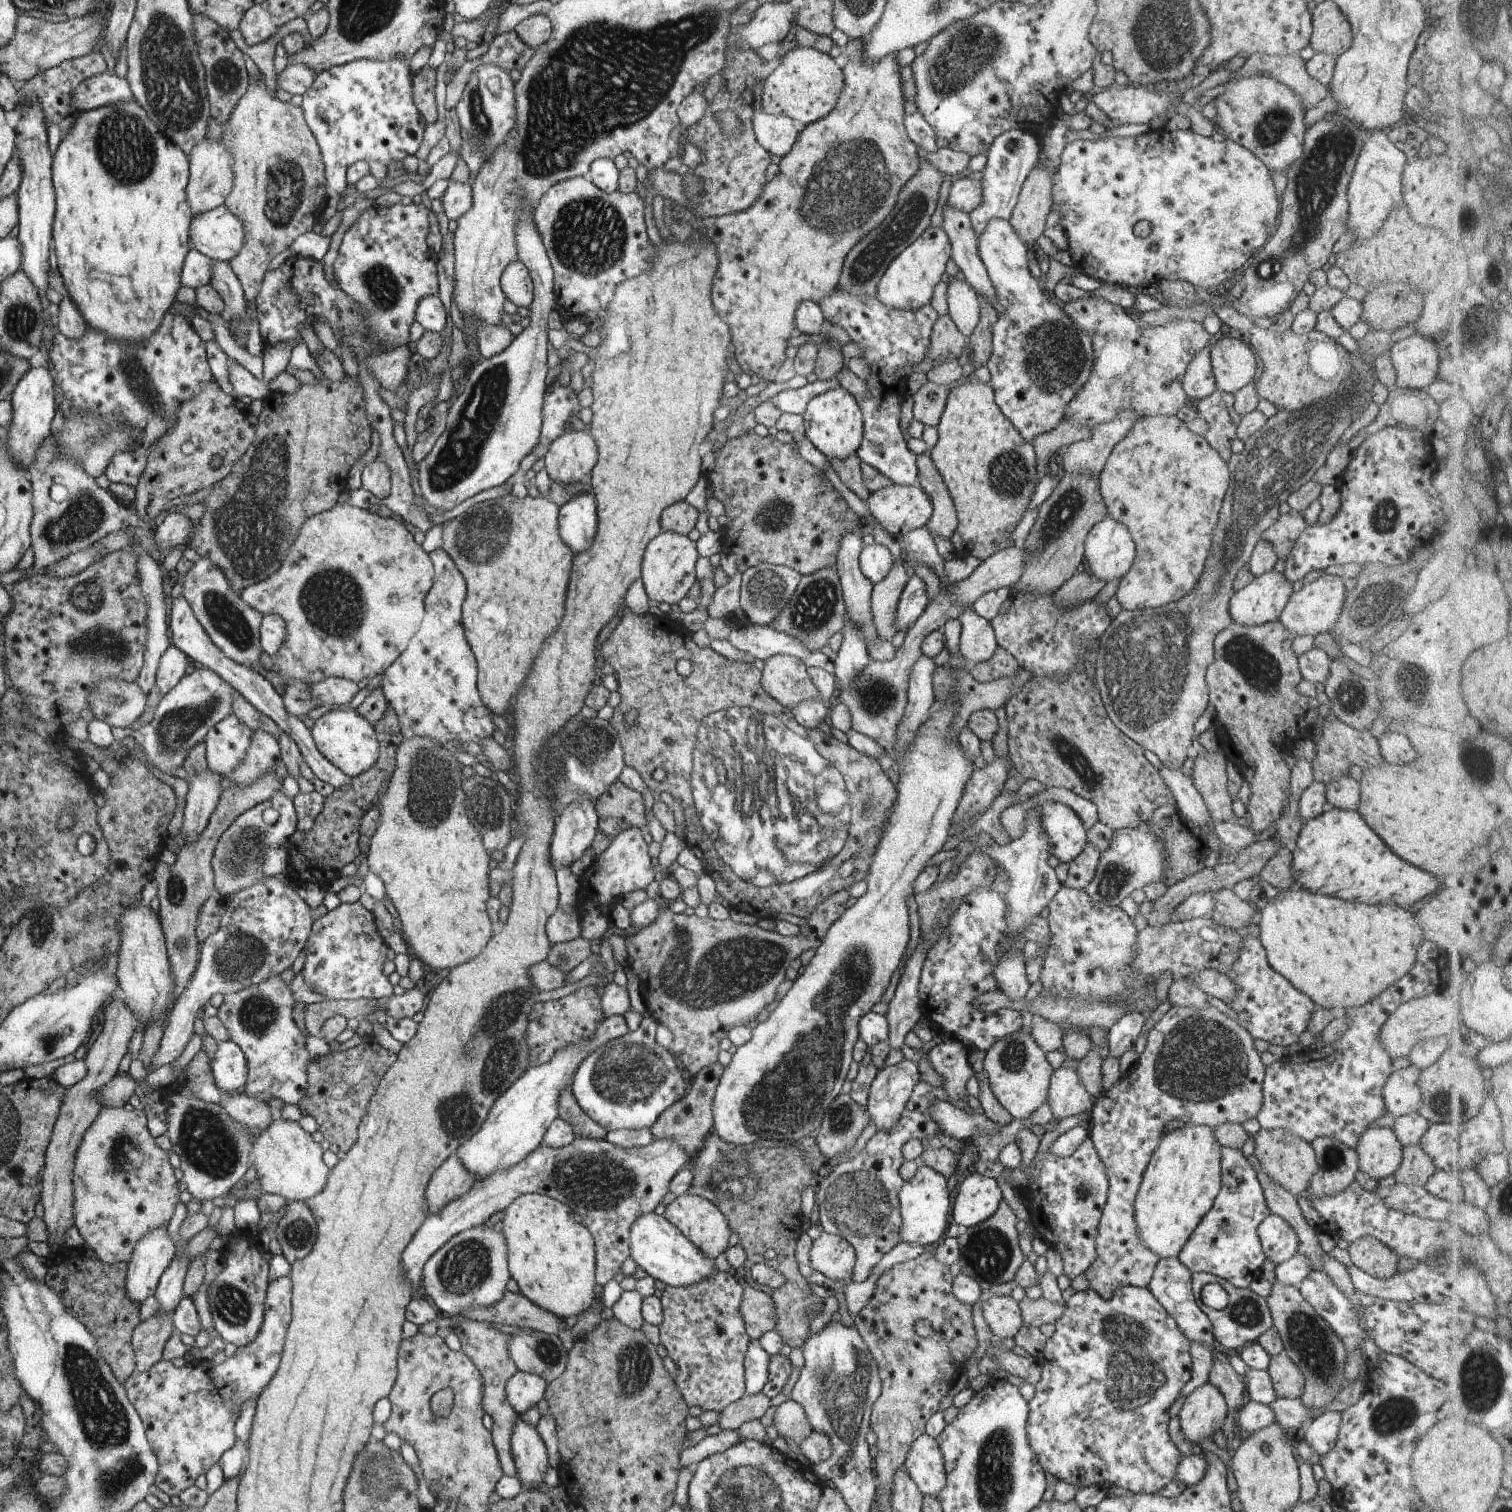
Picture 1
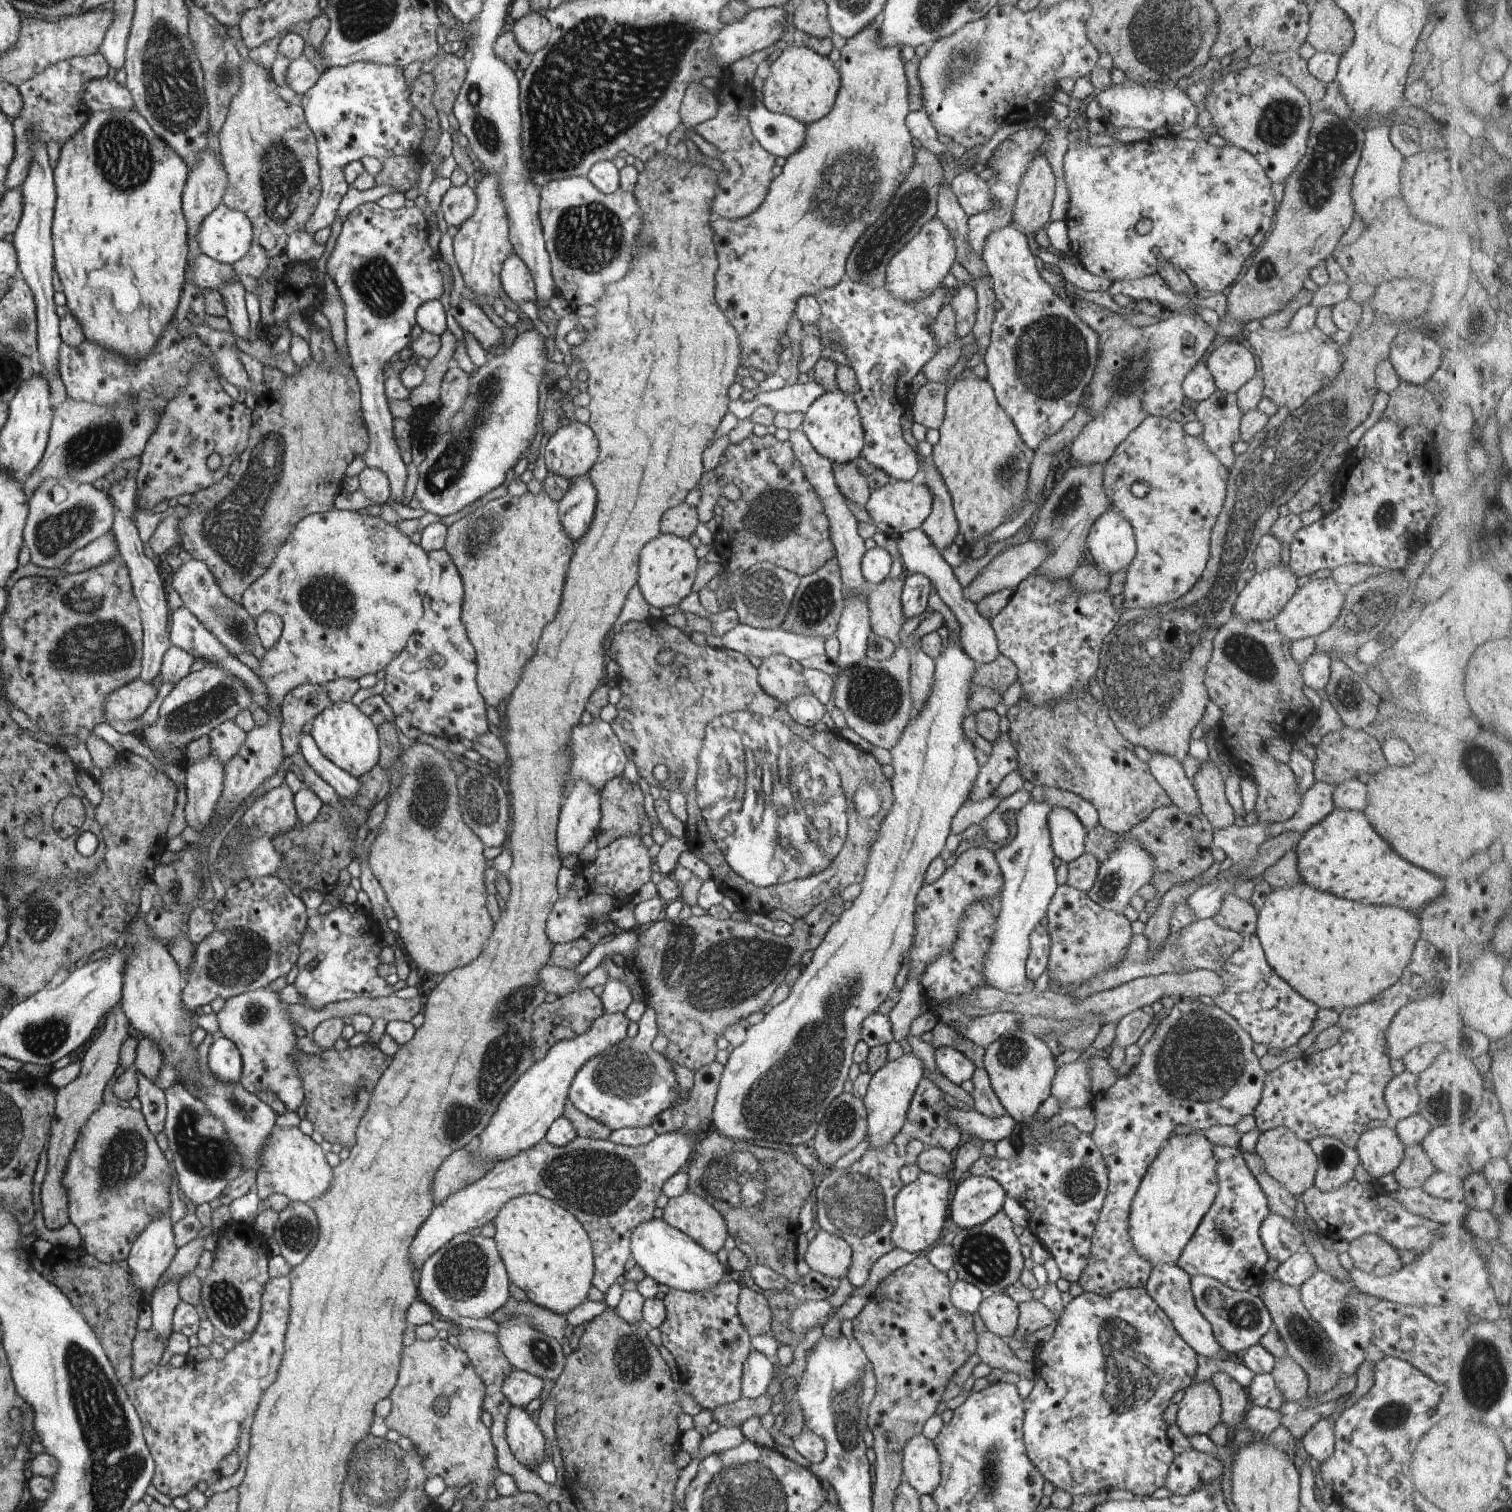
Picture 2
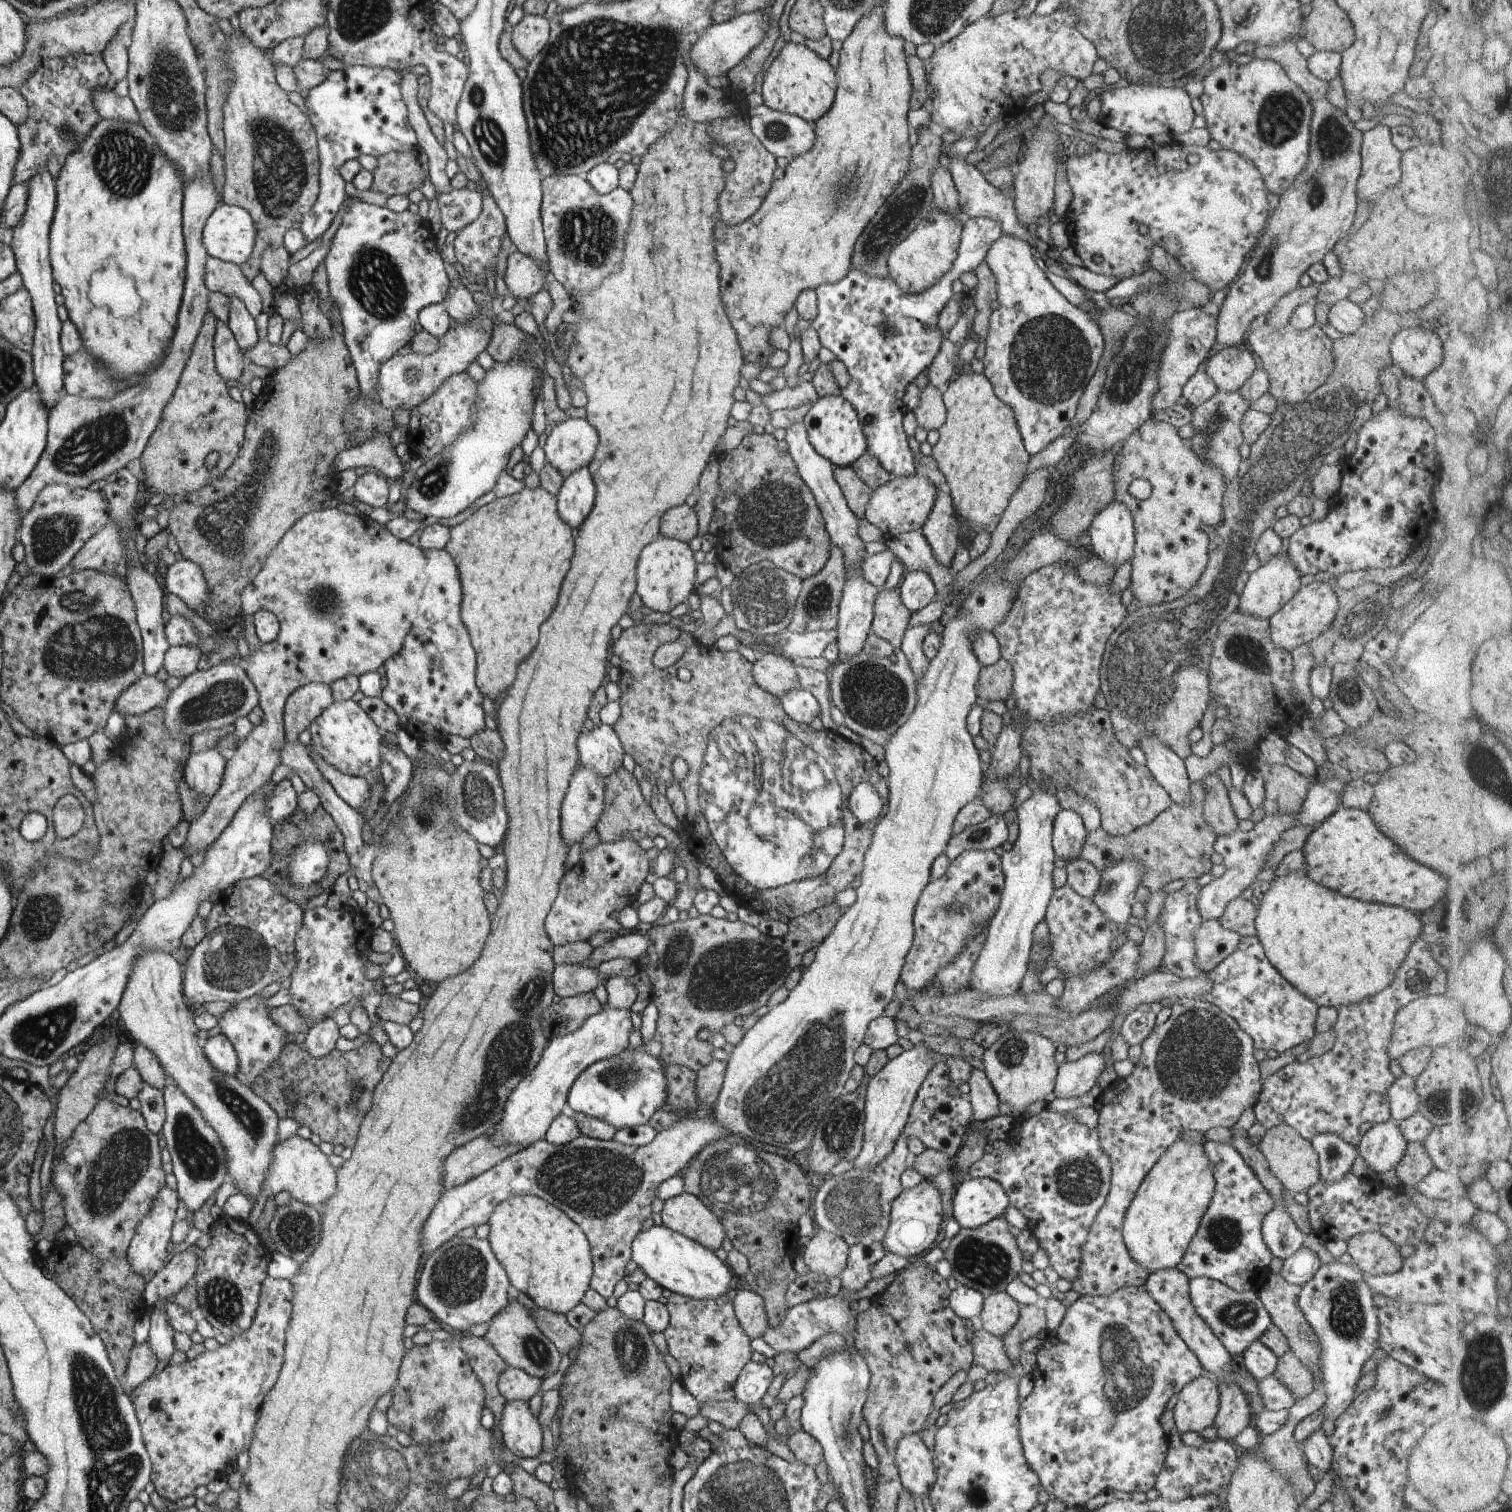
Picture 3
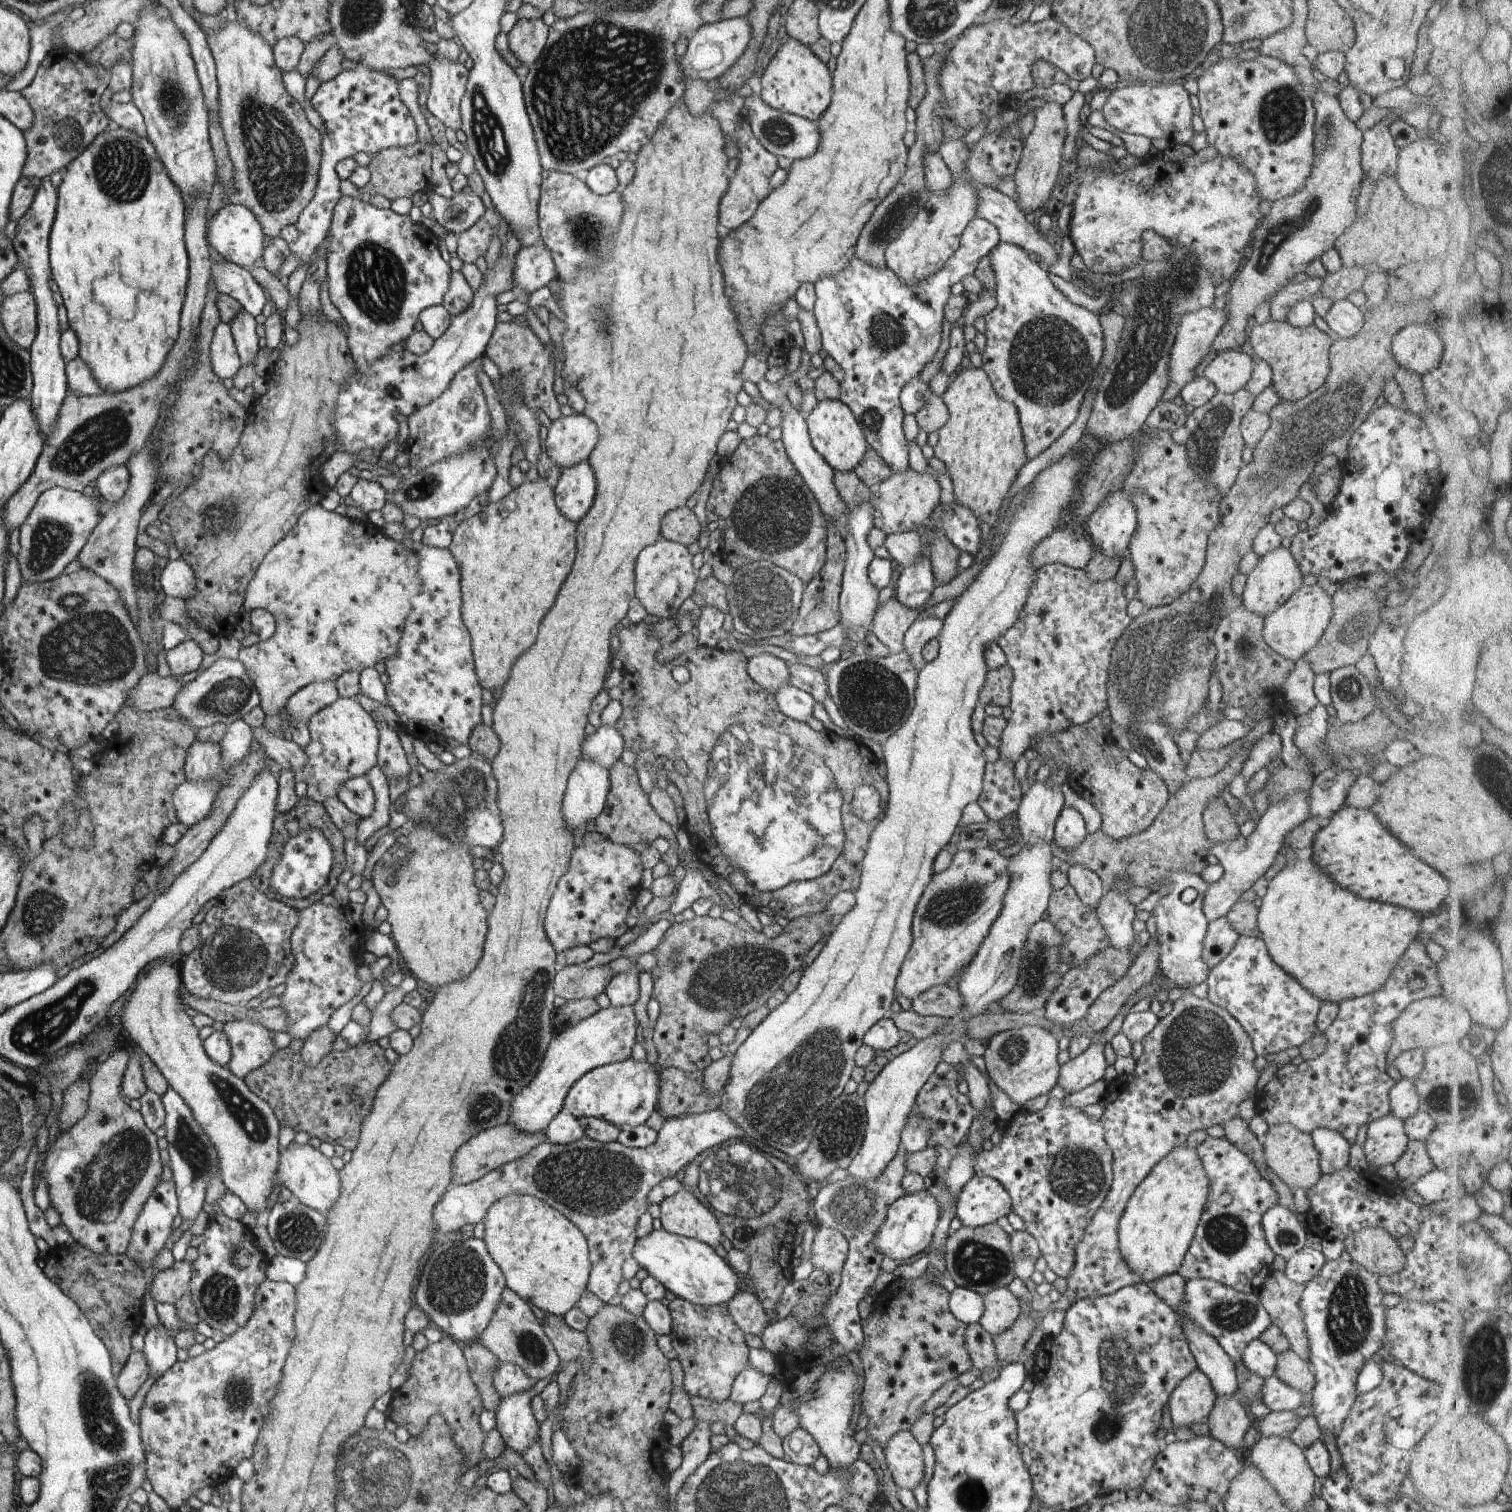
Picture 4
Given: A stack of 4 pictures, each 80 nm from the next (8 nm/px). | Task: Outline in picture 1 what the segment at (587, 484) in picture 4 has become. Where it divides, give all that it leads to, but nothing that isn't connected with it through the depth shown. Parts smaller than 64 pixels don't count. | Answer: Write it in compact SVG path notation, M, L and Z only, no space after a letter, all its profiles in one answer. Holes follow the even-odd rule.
M582 493L560 507L560 536L577 555L588 550L598 530L595 495Z

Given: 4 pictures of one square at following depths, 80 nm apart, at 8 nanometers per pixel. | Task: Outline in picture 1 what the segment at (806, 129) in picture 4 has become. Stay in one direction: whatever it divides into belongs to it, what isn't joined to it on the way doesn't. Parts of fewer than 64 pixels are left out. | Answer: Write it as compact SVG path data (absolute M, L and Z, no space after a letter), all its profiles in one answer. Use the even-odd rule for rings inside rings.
M762 111L753 113L753 131L764 150L783 157L794 146L800 127L790 117Z

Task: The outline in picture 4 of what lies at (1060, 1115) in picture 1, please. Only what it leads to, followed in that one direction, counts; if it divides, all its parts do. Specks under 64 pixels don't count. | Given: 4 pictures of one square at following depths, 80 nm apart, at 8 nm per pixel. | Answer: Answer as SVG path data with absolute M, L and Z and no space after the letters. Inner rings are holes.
M1105 1031L1090 1039L1093 1041L1092 1045L1084 1053L1060 1067L1057 1084L1070 1095L1105 1078L1104 1071L1108 1066L1104 1057Z

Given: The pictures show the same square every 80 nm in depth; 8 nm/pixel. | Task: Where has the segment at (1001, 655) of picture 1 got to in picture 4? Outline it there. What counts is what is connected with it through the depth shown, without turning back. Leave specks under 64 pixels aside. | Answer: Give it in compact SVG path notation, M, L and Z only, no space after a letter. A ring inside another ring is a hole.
M1006 662L1002 666L989 669L986 673L986 680L980 691L980 704L996 704L1003 708L1009 706L1011 701L1010 685L1013 679L1012 669Z

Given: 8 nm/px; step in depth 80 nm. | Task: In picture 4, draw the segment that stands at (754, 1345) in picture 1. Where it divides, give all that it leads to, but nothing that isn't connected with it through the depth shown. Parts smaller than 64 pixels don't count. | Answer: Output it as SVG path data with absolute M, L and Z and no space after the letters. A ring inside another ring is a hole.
M748 1366L734 1380L728 1402L734 1406L760 1400L773 1378L773 1375L762 1374L754 1367Z

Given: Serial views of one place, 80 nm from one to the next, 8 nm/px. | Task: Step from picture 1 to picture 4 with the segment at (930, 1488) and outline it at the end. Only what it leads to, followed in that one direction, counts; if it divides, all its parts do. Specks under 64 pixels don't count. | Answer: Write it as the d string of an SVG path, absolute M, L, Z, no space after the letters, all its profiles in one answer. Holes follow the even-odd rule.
M910 1431L895 1434L884 1448L885 1461L898 1488L916 1490L925 1479L923 1447Z

